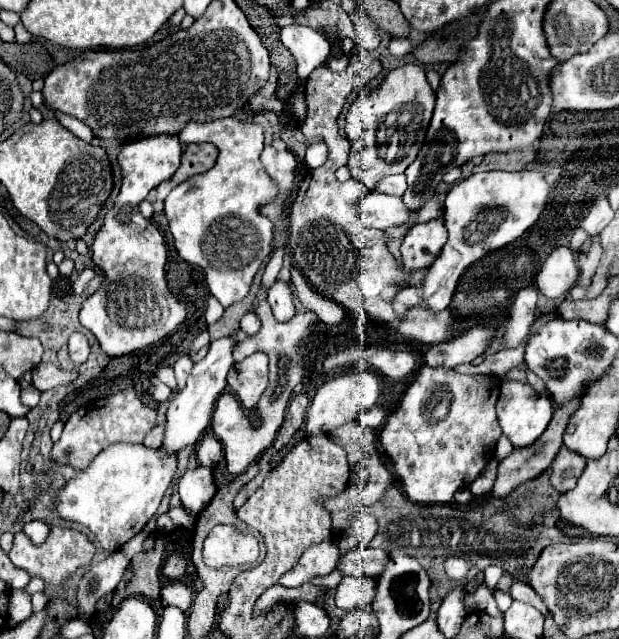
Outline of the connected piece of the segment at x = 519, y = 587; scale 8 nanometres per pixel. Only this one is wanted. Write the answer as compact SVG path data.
M516 580L516 582L512 584L510 594L512 594L512 598L514 598L514 600L526 602L526 604L534 604L534 608L538 608L544 616L548 616L548 614L550 614L550 610L546 608L546 604L544 604L542 596L538 596L538 594L534 592L534 588L530 588L530 584Z

